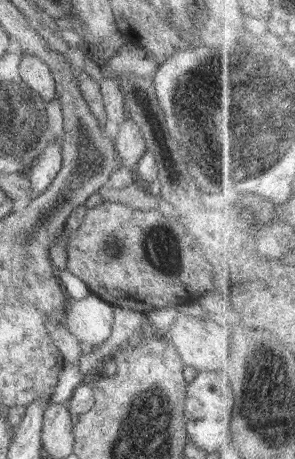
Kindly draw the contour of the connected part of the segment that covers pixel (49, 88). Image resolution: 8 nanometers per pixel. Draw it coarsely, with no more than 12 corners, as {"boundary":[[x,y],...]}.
{"boundary":[[21,53],[21,79],[46,102],[56,99],[49,66]]}

